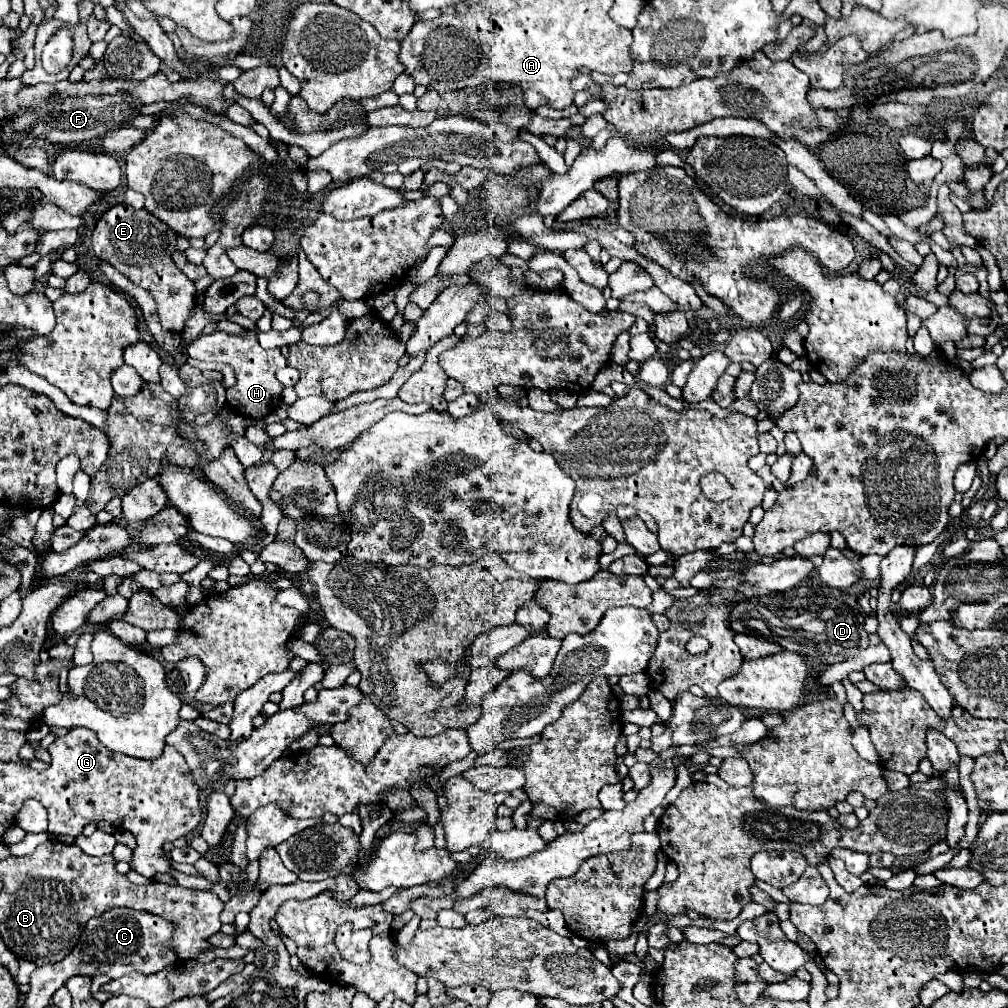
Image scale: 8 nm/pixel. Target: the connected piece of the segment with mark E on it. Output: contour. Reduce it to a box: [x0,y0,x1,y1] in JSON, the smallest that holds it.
[93,204,195,334]

